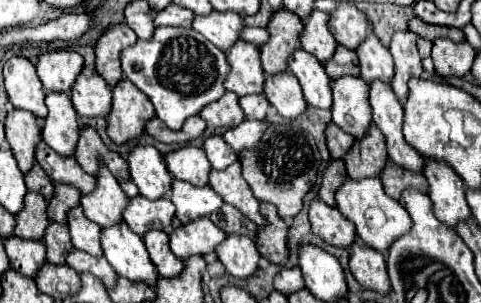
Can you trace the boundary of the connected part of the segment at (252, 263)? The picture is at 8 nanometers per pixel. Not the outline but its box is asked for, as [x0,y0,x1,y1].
[214,236,258,278]

